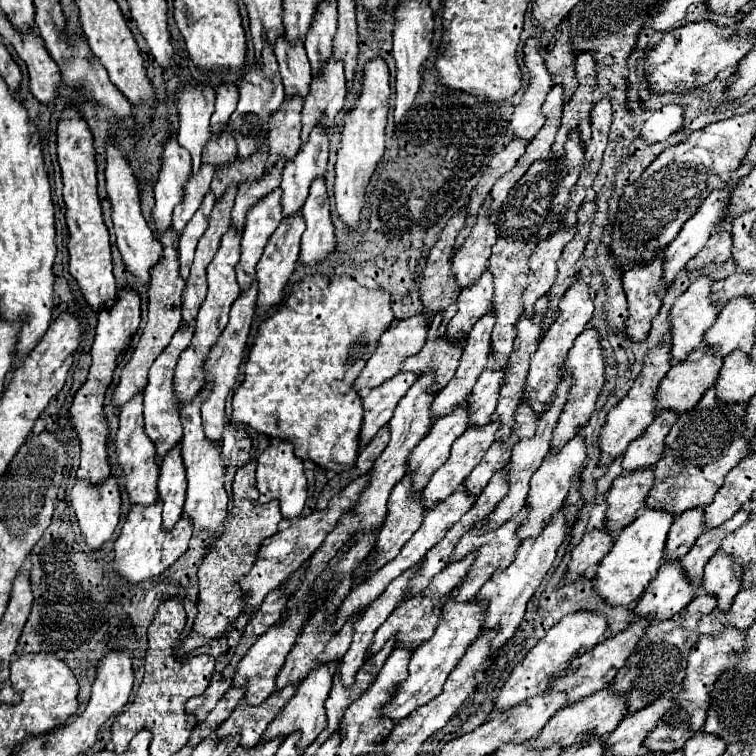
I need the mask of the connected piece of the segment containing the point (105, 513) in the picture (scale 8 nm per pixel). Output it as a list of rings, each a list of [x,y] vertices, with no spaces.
[[[107,478],[99,488],[93,488],[87,482],[77,482],[71,490],[71,506],[87,546],[97,550],[113,536],[119,524],[119,486],[113,478]]]

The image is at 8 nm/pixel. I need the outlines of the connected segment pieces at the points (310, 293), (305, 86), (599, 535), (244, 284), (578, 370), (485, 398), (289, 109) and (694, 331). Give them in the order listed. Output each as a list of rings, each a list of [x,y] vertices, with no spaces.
[[[349,276],[303,278],[291,288],[283,308],[259,324],[255,344],[249,352],[245,378],[233,394],[231,418],[249,424],[253,430],[269,438],[291,442],[295,446],[295,456],[301,460],[313,460],[317,466],[335,474],[351,470],[359,456],[363,424],[363,402],[353,390],[353,382],[375,350],[379,336],[393,320],[395,316],[385,290],[367,290]]]
[[[279,40],[275,44],[275,56],[279,62],[279,72],[283,76],[283,86],[285,86],[285,100],[291,100],[295,94],[305,100],[309,96],[311,88],[311,68],[307,64],[307,54],[303,44],[297,44],[291,48],[291,44]]]
[[[595,528],[591,532],[585,532],[583,540],[571,552],[571,562],[565,582],[573,582],[575,578],[583,576],[589,568],[597,566],[603,560],[603,556],[611,550],[611,546],[613,546],[613,534],[609,530]]]
[[[279,188],[271,192],[271,196],[265,196],[251,212],[247,212],[247,222],[243,228],[241,238],[241,260],[237,262],[237,284],[241,292],[247,292],[247,288],[255,280],[255,266],[263,254],[263,248],[269,240],[269,236],[275,232],[283,216],[279,216]]]
[[[587,326],[573,342],[573,348],[569,350],[569,356],[567,356],[567,364],[563,366],[563,376],[567,374],[573,374],[575,376],[575,384],[569,392],[569,400],[559,416],[559,424],[555,428],[555,436],[553,436],[553,448],[559,448],[563,446],[567,440],[571,440],[571,436],[577,434],[577,428],[585,426],[595,410],[595,402],[597,402],[597,396],[605,384],[605,360],[603,360],[603,348],[601,348],[601,336],[599,336],[599,330],[595,326]]]
[[[489,352],[489,364],[481,372],[477,384],[473,386],[473,392],[469,396],[471,400],[471,424],[487,424],[491,420],[497,400],[499,400],[499,390],[501,384],[505,382],[505,368],[495,370],[495,354]]]
[[[301,100],[283,102],[283,106],[271,116],[269,136],[269,162],[267,174],[277,160],[293,160],[301,148]]]
[[[699,276],[689,288],[687,292],[683,292],[683,296],[679,296],[679,300],[675,300],[673,308],[671,308],[671,354],[673,354],[673,362],[679,362],[683,358],[687,358],[687,354],[699,346],[703,346],[703,336],[707,332],[707,328],[711,328],[711,324],[715,324],[717,314],[719,314],[719,306],[713,302],[713,290],[709,290],[715,284],[713,278],[709,276]]]

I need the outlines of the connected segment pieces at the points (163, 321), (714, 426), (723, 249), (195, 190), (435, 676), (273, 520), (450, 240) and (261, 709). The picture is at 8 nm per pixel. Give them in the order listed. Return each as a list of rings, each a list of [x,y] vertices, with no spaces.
[[[171,228],[159,236],[161,244],[163,244],[163,260],[151,270],[151,286],[149,286],[149,314],[147,314],[147,326],[141,334],[141,340],[131,356],[131,360],[127,362],[127,366],[121,372],[121,380],[119,386],[113,392],[113,406],[121,408],[125,402],[129,402],[133,396],[141,394],[147,386],[147,374],[151,364],[155,362],[155,358],[163,352],[163,348],[171,342],[173,334],[179,330],[181,326],[181,294],[185,288],[185,282],[179,280],[179,256],[177,256],[177,248],[175,248],[175,236],[171,236]]]
[[[711,386],[703,398],[697,402],[695,408],[683,412],[673,428],[667,434],[665,440],[665,452],[661,460],[655,464],[655,484],[647,496],[647,506],[651,508],[667,508],[667,512],[685,512],[687,508],[695,508],[699,504],[707,506],[711,504],[711,498],[717,494],[717,490],[723,486],[725,476],[731,468],[739,464],[741,458],[749,454],[749,438],[743,436],[745,432],[745,414],[747,414],[747,402],[723,402],[715,394],[715,386]]]
[[[723,228],[723,230],[717,230],[709,238],[705,248],[695,258],[689,260],[687,268],[703,268],[709,262],[723,262],[727,258],[731,258],[731,230]]]
[[[203,164],[201,170],[197,174],[191,174],[191,180],[187,180],[187,196],[185,196],[183,204],[179,204],[179,208],[175,208],[175,216],[173,216],[173,224],[171,224],[171,228],[177,234],[183,232],[183,228],[191,220],[191,216],[199,210],[205,194],[209,192],[213,174],[215,174],[215,168],[207,168],[207,164]]]
[[[449,596],[447,604],[443,606],[443,622],[439,622],[435,634],[413,652],[409,662],[409,678],[403,682],[403,688],[399,688],[395,704],[387,704],[387,716],[391,716],[393,720],[401,720],[421,704],[427,704],[429,700],[439,696],[449,672],[459,664],[459,660],[465,654],[465,648],[475,640],[475,636],[479,636],[485,612],[487,604],[479,602],[477,598],[469,602],[455,602],[455,598]]]
[[[251,460],[249,464],[241,466],[233,480],[233,506],[225,522],[225,530],[219,536],[217,542],[211,544],[201,568],[199,568],[199,612],[193,624],[191,634],[181,644],[183,652],[191,652],[199,646],[205,646],[213,640],[223,638],[233,622],[239,618],[239,614],[247,608],[243,602],[243,590],[239,580],[249,574],[257,548],[263,542],[263,538],[269,538],[277,532],[277,526],[281,522],[279,516],[279,502],[274,500],[264,505],[255,506],[257,500],[257,488],[255,488],[255,466],[257,462]]]
[[[461,208],[457,214],[453,214],[453,218],[447,222],[447,226],[443,228],[437,244],[431,248],[431,254],[427,258],[427,266],[423,270],[423,284],[421,284],[421,300],[425,304],[425,312],[429,316],[433,316],[435,312],[443,310],[443,317],[439,327],[439,336],[446,334],[447,325],[451,316],[455,316],[455,308],[457,308],[457,294],[459,294],[459,286],[455,284],[455,276],[451,276],[451,260],[453,260],[453,252],[455,252],[455,238],[461,232],[461,228],[465,226],[465,218],[467,218],[467,210]]]
[[[291,682],[279,692],[275,690],[259,706],[241,702],[239,706],[235,706],[231,716],[219,726],[219,736],[241,734],[241,746],[255,746],[261,740],[261,734],[265,732],[269,722],[279,714],[279,708],[283,708],[283,702],[287,702],[297,692],[297,686],[297,682]]]

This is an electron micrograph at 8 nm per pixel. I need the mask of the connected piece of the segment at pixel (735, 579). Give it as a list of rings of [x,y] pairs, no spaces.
[[[717,550],[713,558],[705,564],[703,572],[703,588],[717,596],[717,608],[721,612],[727,612],[733,604],[733,598],[741,590],[743,580],[743,568],[737,564],[727,552]]]

